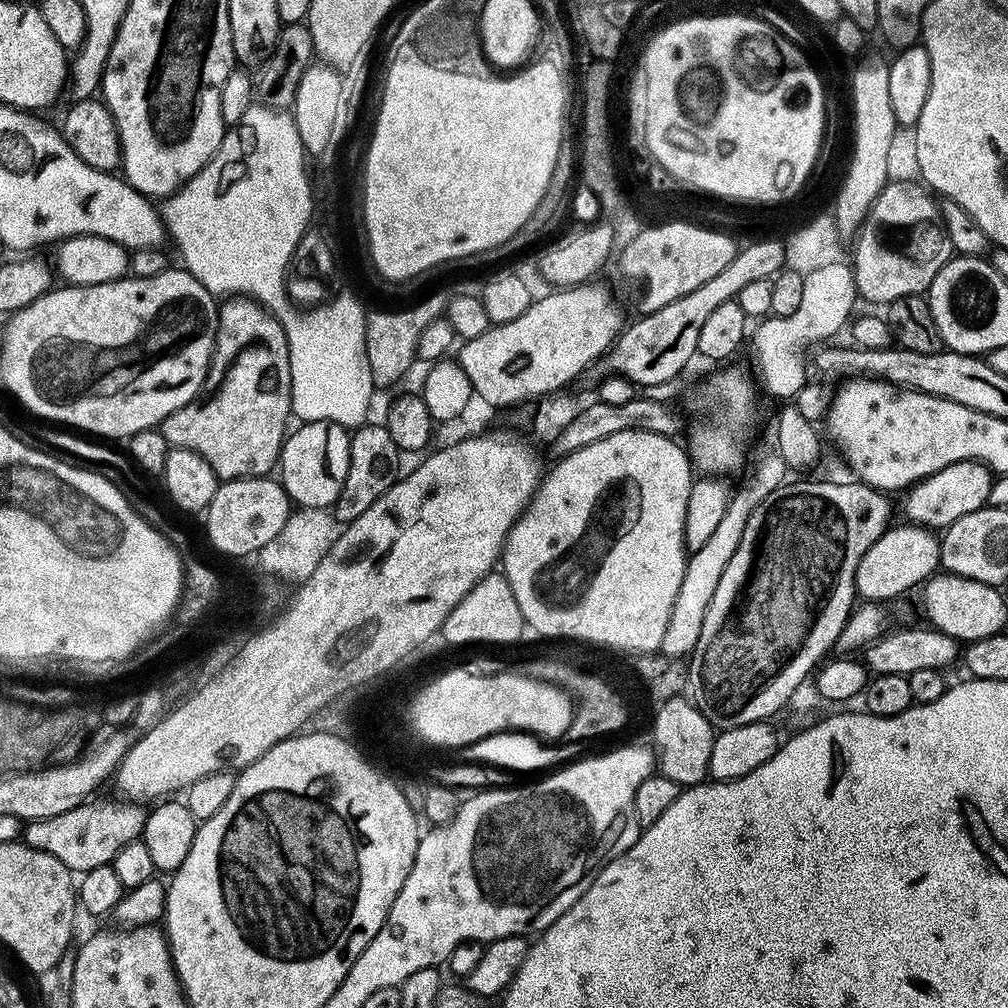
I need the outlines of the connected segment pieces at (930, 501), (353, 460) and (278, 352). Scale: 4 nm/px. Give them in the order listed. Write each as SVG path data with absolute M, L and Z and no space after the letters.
M979 459L959 460L953 464L937 467L934 474L924 480L917 480L903 493L905 521L920 525L921 528L943 530L950 527L958 518L988 504L994 473L987 463Z
M367 422L356 428L351 433L348 449L350 458L346 482L342 482L342 490L334 505L334 515L344 526L351 524L354 518L366 514L366 510L370 510L370 506L374 506L374 502L378 502L378 498L382 498L382 494L390 490L390 486L396 483L402 472L402 453L394 438L390 438L390 430L383 423Z
M233 296L225 299L219 305L216 313L216 341L212 347L212 363L208 379L206 381L207 391L212 391L212 397L205 404L201 402L193 402L182 406L177 412L171 412L163 424L159 425L159 431L165 436L166 442L173 448L185 448L186 450L194 450L198 454L202 454L202 458L206 458L206 462L210 462L210 466L214 470L214 474L221 481L226 480L244 480L248 476L267 477L268 472L277 467L280 450L284 446L286 433L289 431L290 425L288 420L293 415L291 404L291 368L290 358L288 357L288 344L286 334L283 332L282 326L278 320L257 300L253 300L247 296Z

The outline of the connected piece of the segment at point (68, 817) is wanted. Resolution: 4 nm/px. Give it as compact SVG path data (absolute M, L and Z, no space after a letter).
M136 802L120 803L124 804L116 804L113 808L108 804L89 803L57 817L29 820L22 828L22 842L34 850L42 850L58 858L58 862L62 862L62 866L74 874L106 866L112 863L122 846L141 839L144 830L145 809L140 809L143 807Z

